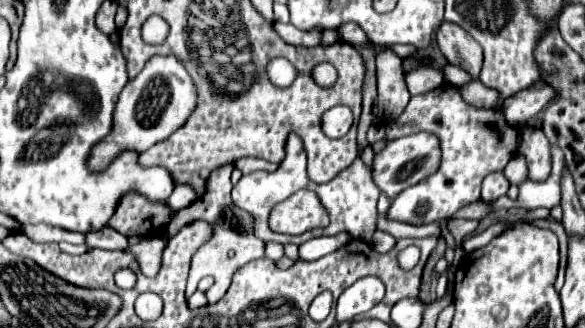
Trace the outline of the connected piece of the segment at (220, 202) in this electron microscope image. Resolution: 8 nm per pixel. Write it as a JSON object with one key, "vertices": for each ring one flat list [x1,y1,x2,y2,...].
{"vertices":[[226,164,220,166,216,170,212,170,210,178,208,178,208,186,202,198,198,198,194,204,190,204,188,208,180,210,176,214,176,218,168,224,168,236,176,236,180,226,186,226,188,222,196,222,196,220,204,220,208,224,212,224,214,232,212,236,204,242,204,246,198,248,198,252,192,256,192,264,190,264,190,274,188,274,188,284,186,284,186,298,190,298,196,288,198,282,204,276,212,276,215,278,214,286,206,292,208,304,216,304,228,290,232,277,238,268,242,268,245,264,256,258,260,258,264,254,264,242,260,242,260,238,256,238,252,234,252,226,254,226,254,218,252,214,248,214,246,210,240,210,232,198,230,198,230,174,234,170,234,164]]}

